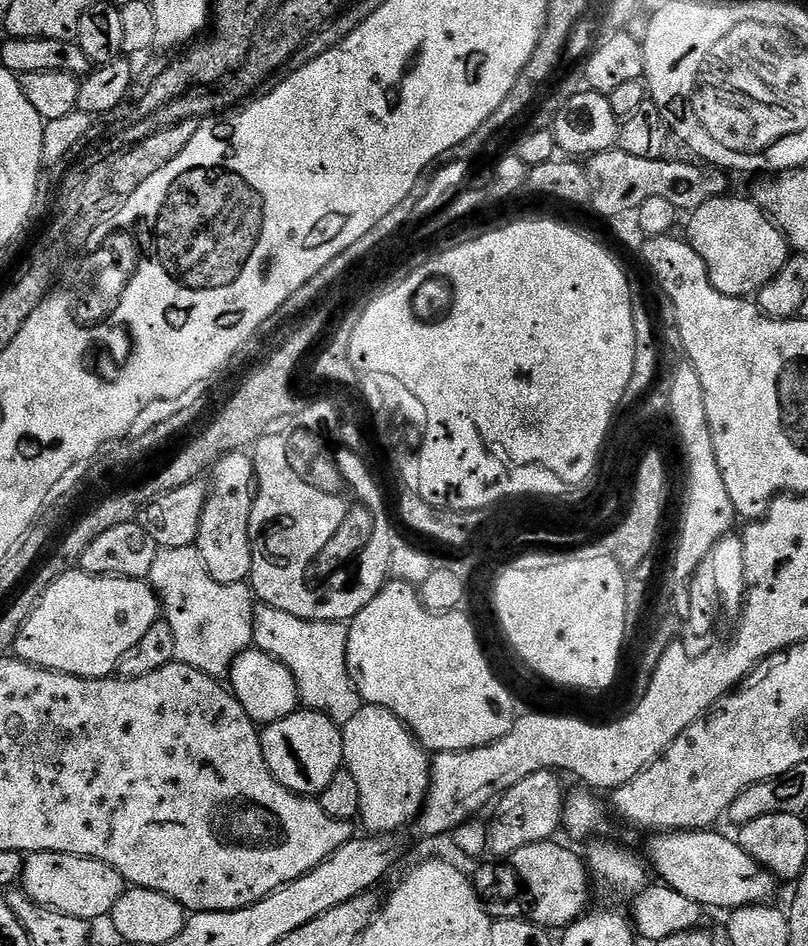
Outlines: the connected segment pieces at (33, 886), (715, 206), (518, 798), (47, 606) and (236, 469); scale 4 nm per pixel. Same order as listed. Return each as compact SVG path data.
M33 852L24 861L22 887L31 900L42 906L53 908L67 916L97 922L103 916L105 919L118 898L122 898L126 882L118 874L118 870L101 860L71 856L65 852Z
M731 195L718 196L695 209L686 239L702 262L706 262L708 277L715 288L727 296L748 298L759 293L780 273L790 258L790 245L751 199L732 199Z
M555 771L535 772L530 778L522 778L518 786L510 786L508 792L499 797L495 805L496 817L492 820L492 829L486 832L489 851L496 858L516 853L524 846L543 844L551 841L556 831L561 831L564 823L564 801L566 791Z
M79 570L62 574L46 590L36 609L26 618L16 639L15 655L34 668L48 668L52 672L65 672L87 680L103 680L111 677L120 667L122 654L138 646L138 641L154 626L161 615L162 605L152 590L151 584L143 580L118 578L117 576L91 576Z
M247 451L229 452L211 469L210 476L216 481L212 484L212 493L207 493L204 509L200 511L200 529L194 547L202 554L210 578L223 584L243 584L252 574L252 539L250 538L250 514L256 483L256 465Z

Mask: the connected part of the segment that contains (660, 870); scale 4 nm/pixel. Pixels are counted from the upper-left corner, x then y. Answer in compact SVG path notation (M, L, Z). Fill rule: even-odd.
M693 830L690 832L661 832L651 837L651 869L668 887L678 890L690 902L698 902L705 909L745 908L747 904L771 901L776 892L777 877L760 867L735 839L727 840L720 830Z

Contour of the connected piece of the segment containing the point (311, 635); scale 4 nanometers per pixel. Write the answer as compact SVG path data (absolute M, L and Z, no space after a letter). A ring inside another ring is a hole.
M257 603L254 607L252 638L255 647L269 652L283 662L296 676L300 698L305 709L320 712L336 724L343 725L362 707L359 690L348 672L348 629L344 622L318 622L294 618L286 610L274 610L274 606Z

